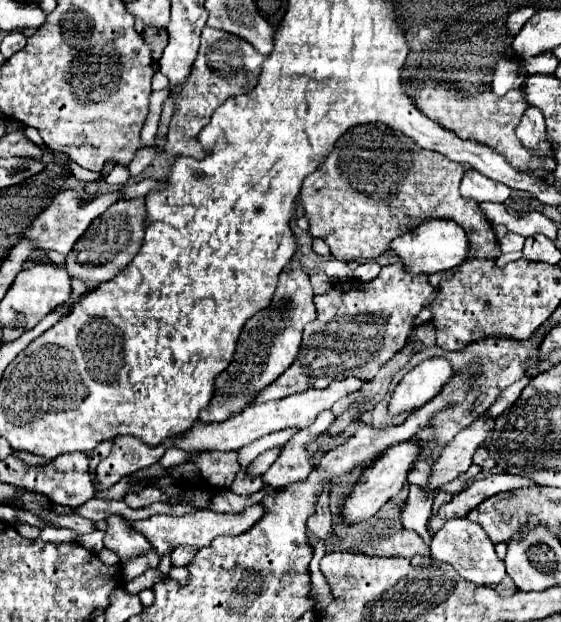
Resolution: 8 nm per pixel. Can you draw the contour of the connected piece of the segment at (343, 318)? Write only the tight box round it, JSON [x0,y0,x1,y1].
[251,264,433,404]

